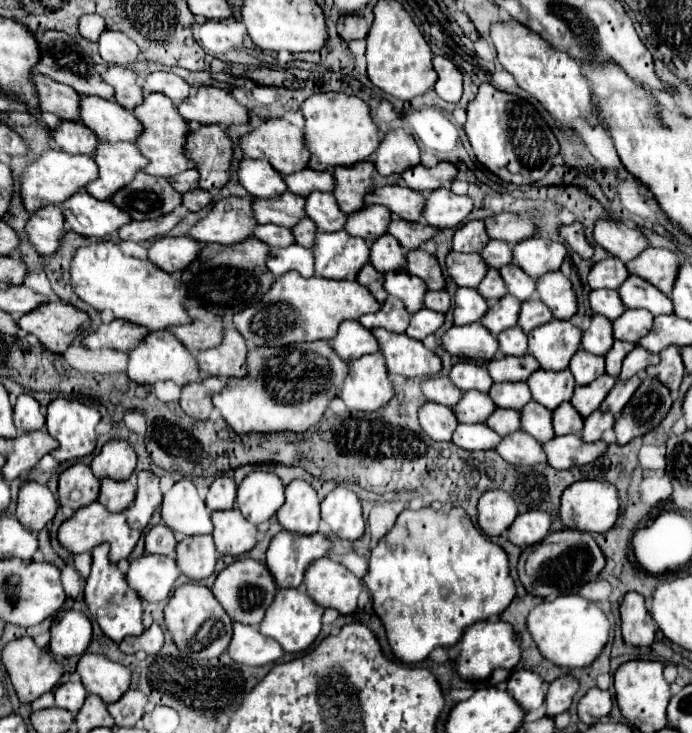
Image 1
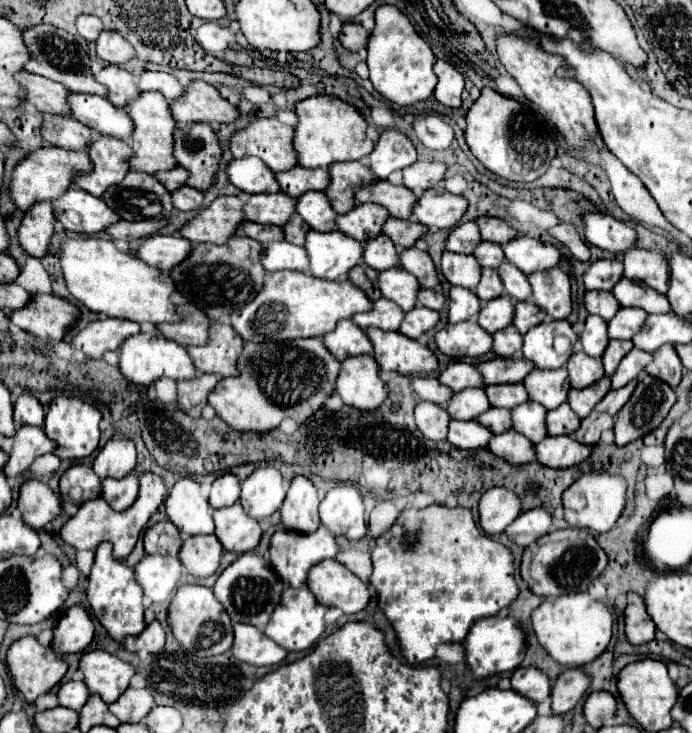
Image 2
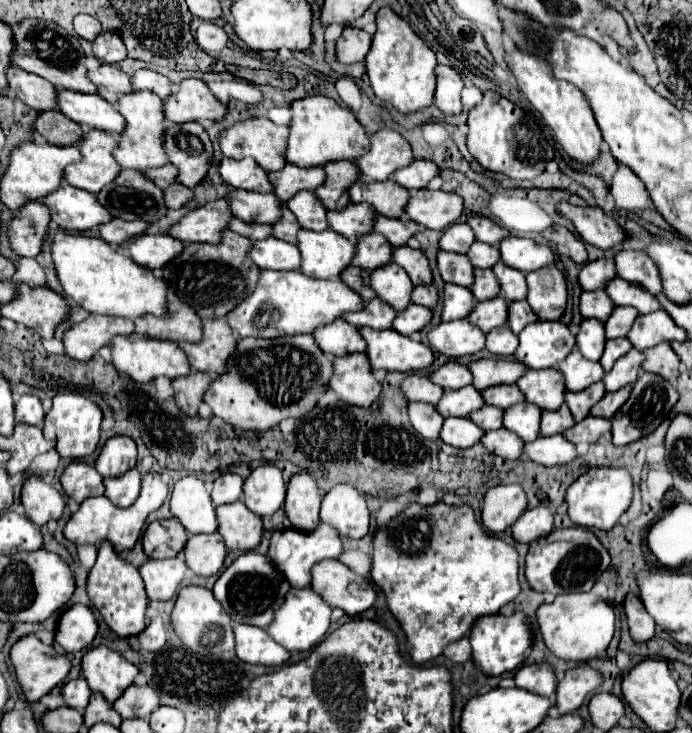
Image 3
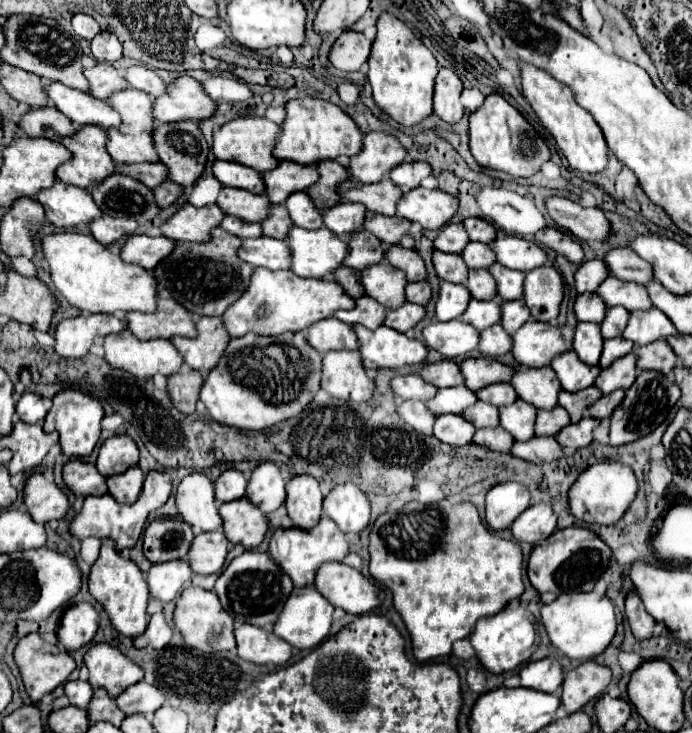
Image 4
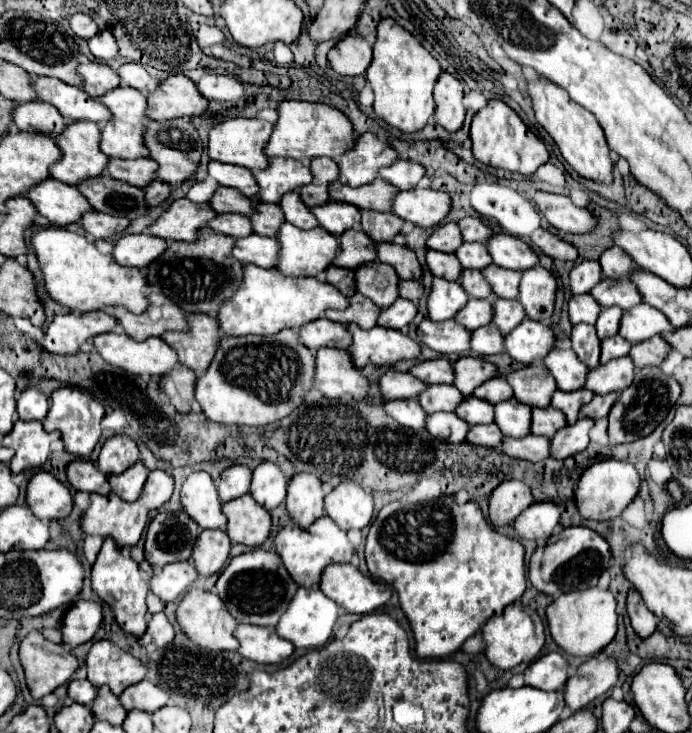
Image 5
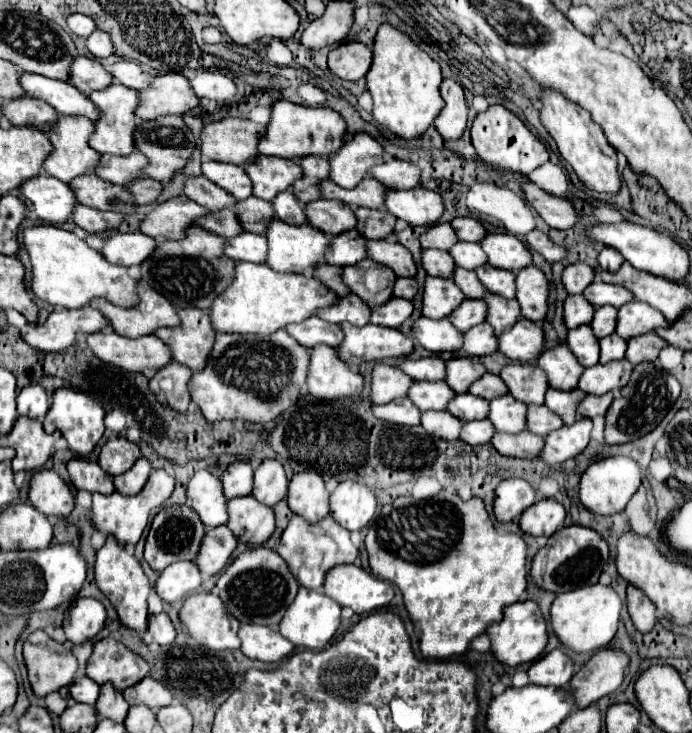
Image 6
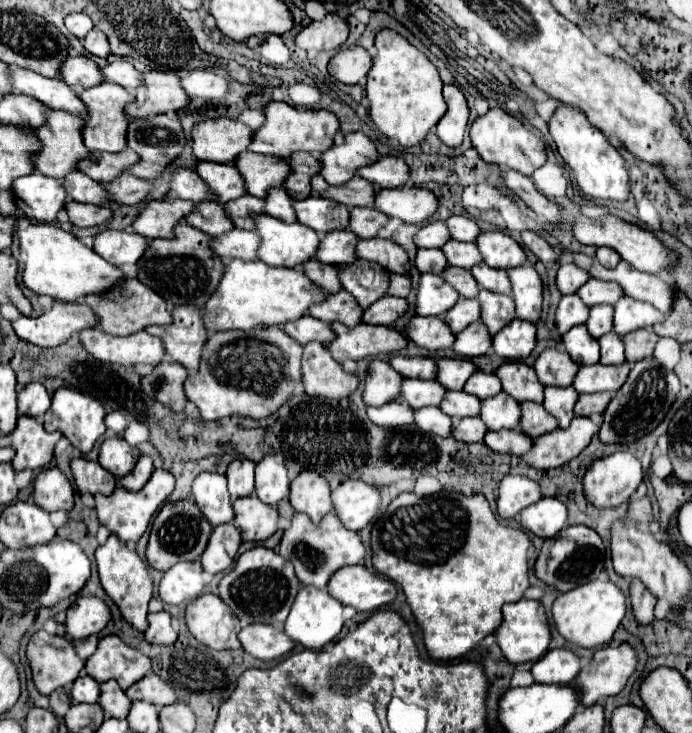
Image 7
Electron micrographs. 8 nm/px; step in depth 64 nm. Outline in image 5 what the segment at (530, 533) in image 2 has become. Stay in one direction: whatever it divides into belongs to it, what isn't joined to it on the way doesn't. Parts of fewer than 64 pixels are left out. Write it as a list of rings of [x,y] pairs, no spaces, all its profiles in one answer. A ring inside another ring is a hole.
[[[534,502],[516,520],[514,530],[526,540],[548,540],[558,526],[560,510],[554,502]]]

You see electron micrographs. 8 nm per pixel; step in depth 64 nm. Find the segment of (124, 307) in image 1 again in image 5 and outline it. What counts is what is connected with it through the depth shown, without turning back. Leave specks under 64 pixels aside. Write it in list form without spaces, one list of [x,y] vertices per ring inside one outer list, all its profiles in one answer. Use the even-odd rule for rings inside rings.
[[[46,228],[32,236],[32,248],[42,266],[46,292],[74,312],[84,314],[124,306],[130,312],[142,314],[150,306],[148,294],[144,292],[148,284],[146,272],[142,274],[138,268],[120,266],[116,260],[112,260],[110,254],[98,252],[94,242],[86,236],[62,228]]]

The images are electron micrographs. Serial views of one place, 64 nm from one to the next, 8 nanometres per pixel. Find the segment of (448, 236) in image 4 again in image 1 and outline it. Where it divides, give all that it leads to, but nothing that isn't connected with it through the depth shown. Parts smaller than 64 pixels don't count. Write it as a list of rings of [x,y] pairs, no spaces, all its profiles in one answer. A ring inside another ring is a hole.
[[[472,220],[458,228],[454,234],[452,248],[456,252],[482,252],[484,246],[490,242],[484,220]]]

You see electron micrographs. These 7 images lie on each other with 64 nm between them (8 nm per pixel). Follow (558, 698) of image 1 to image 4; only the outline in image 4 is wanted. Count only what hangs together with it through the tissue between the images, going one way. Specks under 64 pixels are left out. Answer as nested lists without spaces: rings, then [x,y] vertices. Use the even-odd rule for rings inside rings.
[[[584,662],[570,670],[562,682],[560,702],[568,714],[578,712],[590,698],[596,698],[610,684],[612,672],[596,662]]]

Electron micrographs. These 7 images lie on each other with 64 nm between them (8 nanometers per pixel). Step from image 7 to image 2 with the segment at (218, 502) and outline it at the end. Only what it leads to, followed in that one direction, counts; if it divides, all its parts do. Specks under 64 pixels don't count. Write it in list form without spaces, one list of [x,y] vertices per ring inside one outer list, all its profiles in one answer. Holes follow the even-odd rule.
[[[180,478],[168,492],[166,502],[168,520],[180,530],[182,538],[196,534],[214,534],[214,508],[200,492],[200,484],[194,478]]]

